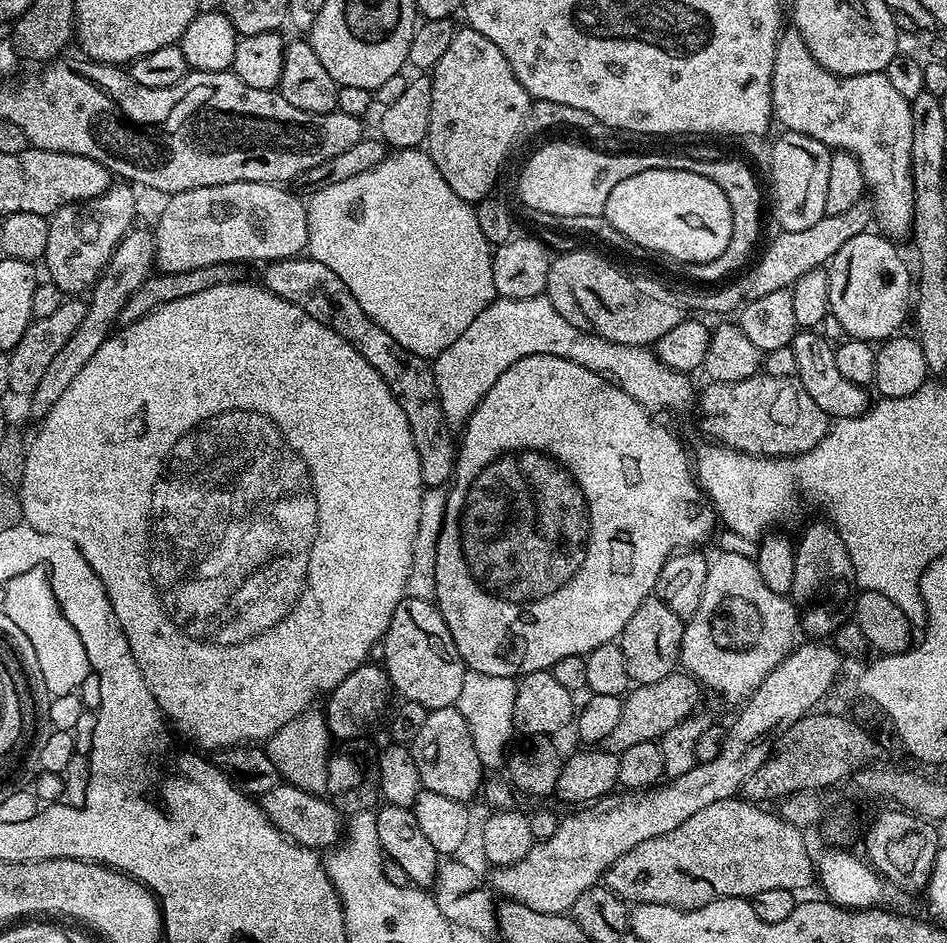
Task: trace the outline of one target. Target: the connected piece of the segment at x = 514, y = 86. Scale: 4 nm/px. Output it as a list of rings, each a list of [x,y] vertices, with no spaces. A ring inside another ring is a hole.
[[[467,26],[461,27],[454,34],[446,54],[438,58],[436,67],[431,69],[430,79],[432,81],[432,101],[430,102],[430,126],[428,127],[428,138],[426,151],[429,158],[438,166],[442,178],[446,178],[450,190],[458,194],[458,198],[469,202],[487,200],[493,195],[492,187],[500,176],[500,167],[512,148],[520,128],[525,127],[528,119],[528,105],[530,97],[528,92],[518,82],[514,70],[510,70],[510,64],[490,42],[490,38],[482,38],[478,30]]]

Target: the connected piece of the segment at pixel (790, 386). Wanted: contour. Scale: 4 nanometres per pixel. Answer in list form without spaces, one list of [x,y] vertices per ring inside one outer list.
[[[761,374],[751,376],[742,382],[730,382],[729,384],[709,383],[704,393],[699,393],[700,416],[704,419],[704,428],[709,432],[713,441],[725,444],[739,452],[751,452],[754,456],[770,456],[773,458],[791,458],[808,452],[830,430],[830,417],[806,394],[806,386],[797,380],[795,376],[778,378]]]

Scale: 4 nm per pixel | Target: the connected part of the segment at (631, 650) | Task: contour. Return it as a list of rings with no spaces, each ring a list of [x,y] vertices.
[[[649,598],[634,610],[630,622],[620,631],[618,643],[622,658],[626,658],[626,674],[633,685],[649,684],[677,671],[680,664],[680,643],[685,621],[675,616],[659,598]]]

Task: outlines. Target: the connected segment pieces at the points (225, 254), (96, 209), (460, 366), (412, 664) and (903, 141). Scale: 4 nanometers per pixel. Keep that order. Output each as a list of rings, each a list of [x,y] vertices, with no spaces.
[[[226,182],[222,186],[202,186],[194,190],[185,192],[174,192],[167,197],[164,209],[160,212],[160,217],[156,220],[154,235],[156,237],[156,252],[154,264],[161,273],[182,272],[197,270],[198,267],[210,267],[215,264],[227,266],[231,260],[262,260],[261,262],[271,262],[273,260],[291,260],[299,257],[308,246],[308,210],[305,201],[299,200],[292,192],[287,192],[287,187],[274,184],[263,184],[262,182]]]
[[[120,182],[98,198],[86,200],[83,204],[68,204],[52,213],[48,221],[50,238],[46,242],[43,263],[48,264],[47,275],[52,283],[57,284],[65,294],[80,292],[84,287],[85,291],[89,287],[90,282],[85,277],[92,263],[109,257],[117,241],[133,225],[136,200],[132,197],[131,190],[133,191],[127,183]]]
[[[547,295],[535,296],[529,300],[497,298],[490,306],[486,306],[486,310],[482,310],[482,314],[478,314],[478,318],[474,318],[474,322],[470,322],[470,326],[466,326],[458,342],[446,346],[446,350],[442,350],[442,354],[435,357],[432,364],[438,398],[444,411],[444,423],[453,430],[463,429],[474,410],[482,402],[484,395],[490,390],[490,386],[494,386],[494,382],[498,382],[500,375],[510,366],[514,366],[514,362],[530,354],[550,354],[561,356],[570,362],[578,362],[578,366],[586,366],[586,370],[596,372],[604,379],[611,380],[626,394],[630,394],[634,402],[638,402],[643,408],[649,410],[669,408],[672,412],[680,412],[691,400],[692,403],[694,400],[692,384],[688,381],[691,379],[685,373],[676,372],[670,366],[657,360],[656,353],[651,347],[610,342],[606,338],[596,336],[593,332],[587,332],[578,326],[570,326],[570,322],[566,322],[566,318],[562,318],[562,314],[554,310]]]
[[[405,598],[398,602],[394,618],[382,641],[384,661],[382,667],[387,673],[391,687],[401,692],[401,697],[418,702],[429,710],[450,708],[462,694],[466,665],[454,646],[454,638],[440,617],[440,610],[432,600]]]
[[[829,72],[828,80],[832,80],[832,84],[828,84],[828,88],[824,88],[824,84],[816,84],[816,80],[812,80],[812,88],[808,88],[808,80],[804,80],[804,88],[800,88],[800,92],[796,92],[796,88],[792,88],[792,84],[784,84],[784,92],[772,92],[772,111],[774,113],[775,123],[777,125],[781,124],[781,129],[789,132],[806,134],[810,138],[822,142],[829,150],[849,152],[851,156],[856,159],[858,166],[862,170],[864,186],[867,195],[872,201],[873,210],[875,212],[875,227],[881,236],[886,236],[893,242],[900,242],[900,239],[902,239],[904,235],[907,237],[909,233],[913,231],[911,143],[914,142],[914,132],[917,123],[914,119],[913,105],[902,94],[898,94],[898,90],[894,90],[894,86],[890,86],[890,78],[887,74],[871,72],[870,74],[862,74],[861,76],[835,76],[833,72]]]

